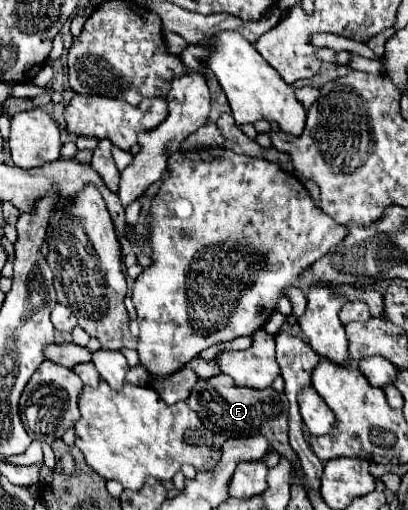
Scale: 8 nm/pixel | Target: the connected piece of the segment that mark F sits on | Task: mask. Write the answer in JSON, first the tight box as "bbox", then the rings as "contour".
{"bbox":[189,375,305,485],"contour":[[[217,375],[217,377],[209,377],[209,379],[199,379],[197,385],[193,387],[189,399],[217,399],[217,401],[213,401],[213,415],[197,415],[205,427],[209,427],[215,433],[225,433],[229,437],[247,437],[249,433],[261,433],[263,437],[269,439],[271,447],[279,455],[287,457],[299,469],[301,483],[305,485],[301,465],[299,465],[297,455],[291,449],[289,439],[287,439],[289,403],[285,401],[283,393],[277,393],[273,387],[265,387],[261,391],[249,389],[249,387],[239,387],[233,383],[233,379],[229,375]]]}

